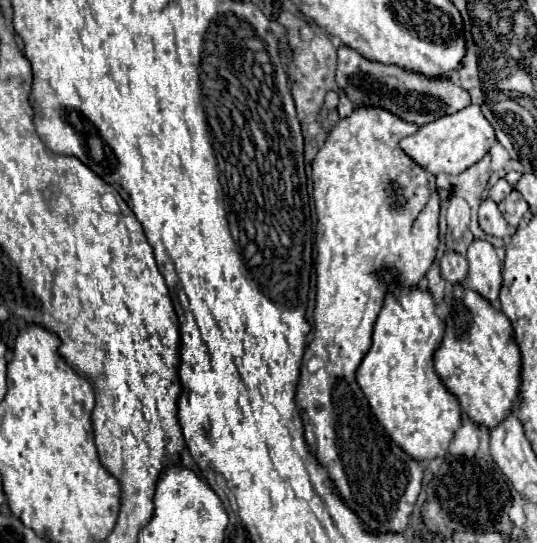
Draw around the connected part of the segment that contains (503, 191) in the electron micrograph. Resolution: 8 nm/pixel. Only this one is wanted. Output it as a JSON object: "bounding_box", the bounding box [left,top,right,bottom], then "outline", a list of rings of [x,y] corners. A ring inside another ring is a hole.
{"bounding_box":[488,179,512,203],"outline":[[[498,179],[498,183],[490,189],[488,197],[490,197],[494,203],[500,203],[510,191],[512,191],[512,185],[510,185],[506,179]]]}

